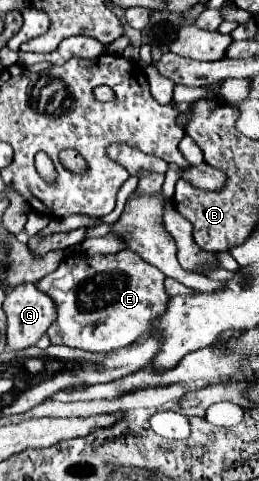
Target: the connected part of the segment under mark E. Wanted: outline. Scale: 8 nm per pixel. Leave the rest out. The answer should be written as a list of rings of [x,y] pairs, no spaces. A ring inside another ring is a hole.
[[[130,249],[118,251],[114,255],[64,257],[56,271],[38,281],[38,289],[54,297],[56,303],[56,321],[48,327],[50,341],[54,345],[68,345],[84,351],[114,351],[134,343],[138,337],[148,335],[152,331],[152,323],[166,313],[170,295],[166,293],[164,281],[166,275],[162,271],[156,271],[154,265],[150,265]]]

